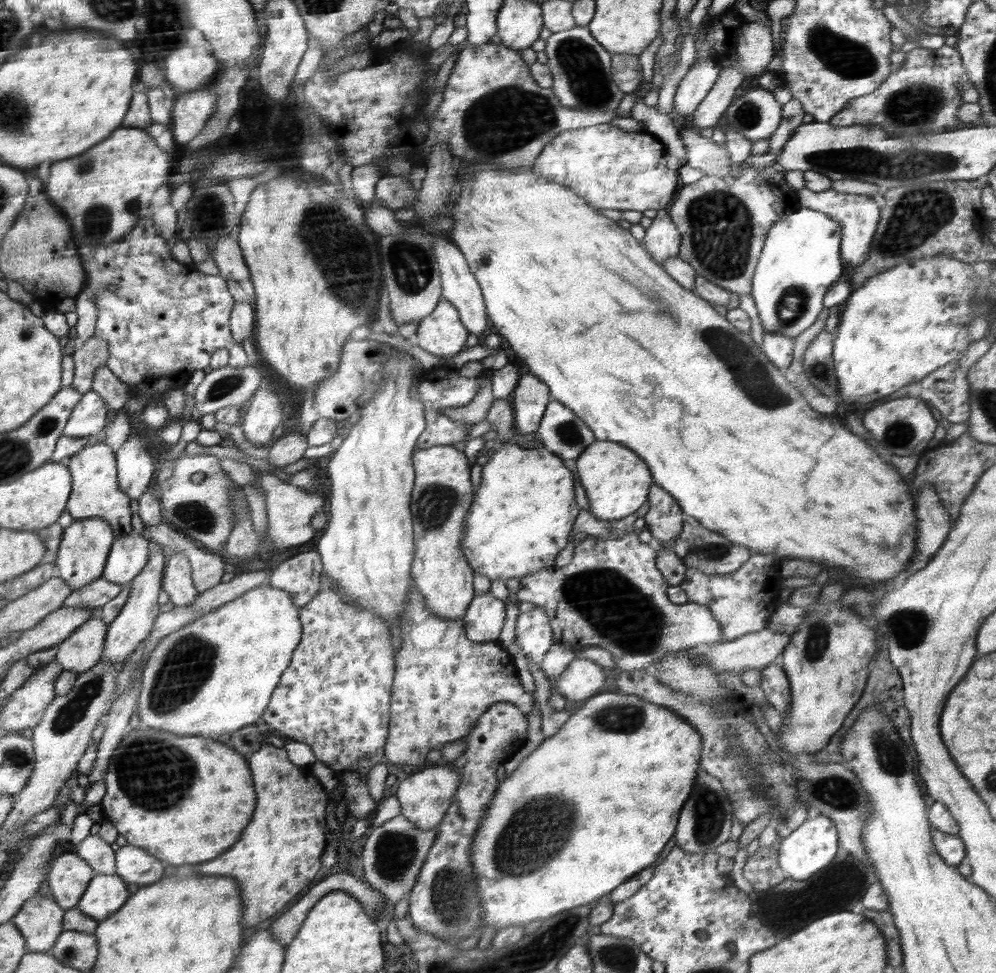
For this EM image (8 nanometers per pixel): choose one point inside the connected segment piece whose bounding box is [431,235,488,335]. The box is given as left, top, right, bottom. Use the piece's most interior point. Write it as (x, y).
(459, 286)

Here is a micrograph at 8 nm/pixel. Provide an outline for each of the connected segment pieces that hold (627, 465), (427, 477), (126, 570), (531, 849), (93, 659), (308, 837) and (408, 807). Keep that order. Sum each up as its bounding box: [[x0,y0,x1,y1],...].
[[576,440,653,521],[410,445,474,619],[104,532,152,584],[471,692,703,931],[57,615,109,672],[196,746,328,929],[396,767,462,830]]

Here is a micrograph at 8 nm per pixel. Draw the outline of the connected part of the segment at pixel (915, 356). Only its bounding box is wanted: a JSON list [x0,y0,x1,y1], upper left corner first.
[833,253,976,408]

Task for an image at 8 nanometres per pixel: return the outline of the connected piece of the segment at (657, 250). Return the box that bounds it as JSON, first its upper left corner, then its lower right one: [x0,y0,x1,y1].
[642,214,682,264]

